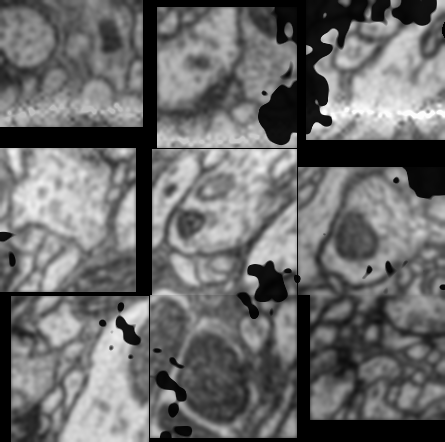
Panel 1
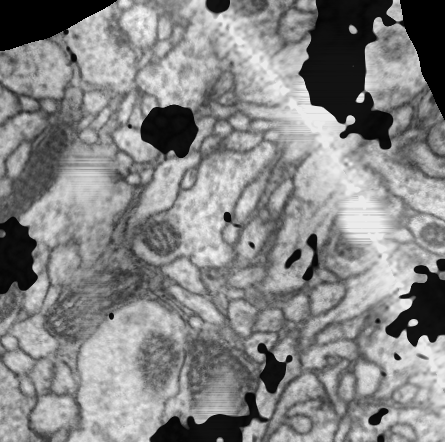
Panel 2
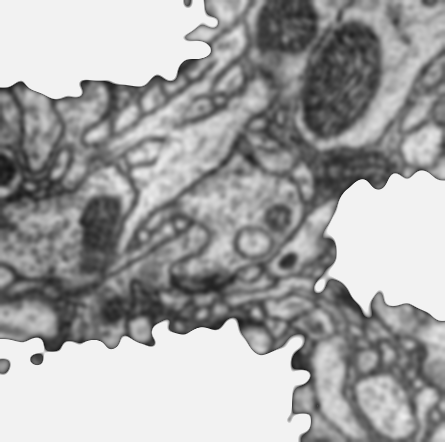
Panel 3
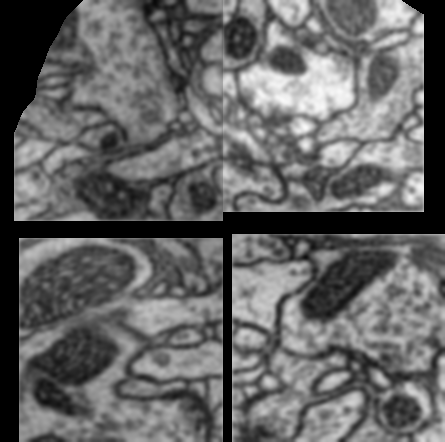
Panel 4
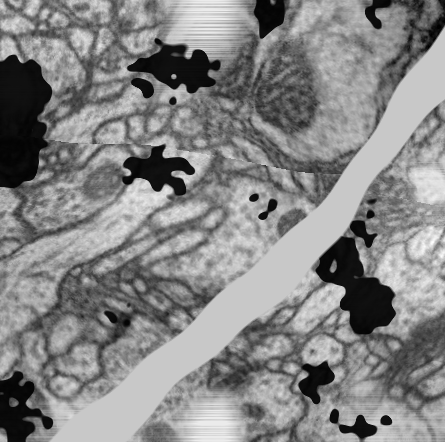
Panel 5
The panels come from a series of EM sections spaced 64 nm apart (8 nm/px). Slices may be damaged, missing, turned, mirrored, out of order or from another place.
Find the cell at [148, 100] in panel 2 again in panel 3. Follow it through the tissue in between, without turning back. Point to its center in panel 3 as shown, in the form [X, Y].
[277, 327]

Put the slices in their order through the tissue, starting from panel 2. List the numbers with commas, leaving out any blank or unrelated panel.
2, 5, 1, 3, 4

